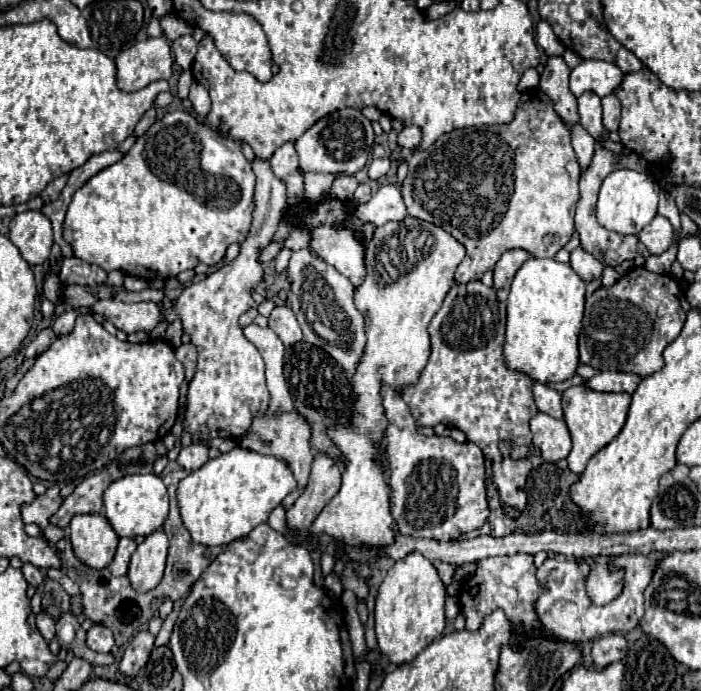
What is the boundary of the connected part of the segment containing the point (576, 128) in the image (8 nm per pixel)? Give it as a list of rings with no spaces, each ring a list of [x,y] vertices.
[[[574,124],[570,128],[570,132],[572,132],[572,146],[574,146],[574,152],[576,152],[576,158],[580,162],[582,172],[584,172],[592,162],[592,156],[594,156],[594,150],[596,150],[596,140],[580,124]]]

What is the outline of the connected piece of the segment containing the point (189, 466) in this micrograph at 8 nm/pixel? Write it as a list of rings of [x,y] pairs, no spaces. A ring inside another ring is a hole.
[[[190,444],[180,450],[176,462],[188,472],[198,470],[200,466],[204,466],[208,462],[208,448],[204,444]]]

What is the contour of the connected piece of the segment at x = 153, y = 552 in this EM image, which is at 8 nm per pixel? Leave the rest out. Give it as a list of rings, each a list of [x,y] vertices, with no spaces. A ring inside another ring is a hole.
[[[162,528],[148,534],[144,542],[138,544],[128,568],[128,578],[134,590],[148,592],[158,586],[166,566],[166,554],[168,554],[168,538]]]

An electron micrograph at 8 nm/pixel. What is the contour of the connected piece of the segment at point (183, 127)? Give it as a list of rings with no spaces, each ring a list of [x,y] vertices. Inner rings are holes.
[[[176,110],[176,112],[168,112],[162,120],[156,120],[146,134],[142,134],[136,144],[132,146],[132,150],[116,164],[100,170],[98,174],[94,174],[82,188],[78,188],[72,196],[72,202],[66,210],[66,220],[64,220],[64,240],[70,244],[70,248],[74,250],[74,256],[78,256],[80,260],[88,262],[88,264],[96,264],[106,272],[112,270],[120,270],[128,276],[136,276],[142,280],[166,280],[172,276],[178,276],[184,270],[192,270],[194,266],[198,266],[200,262],[208,264],[208,266],[216,266],[224,254],[226,248],[232,242],[242,242],[248,236],[250,224],[252,224],[252,210],[254,210],[254,172],[252,166],[248,164],[248,160],[242,154],[242,144],[222,136],[220,132],[212,130],[210,126],[198,122],[196,116],[192,116],[190,112],[184,110]]]

